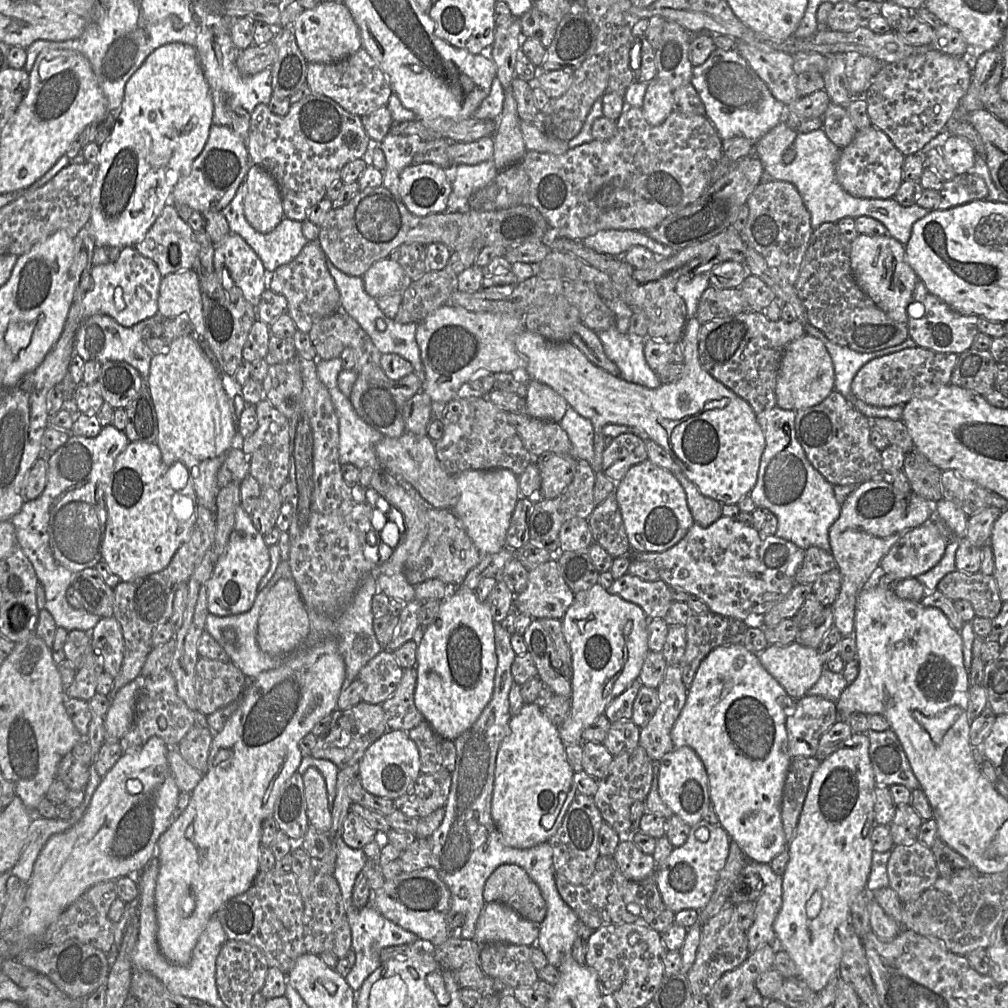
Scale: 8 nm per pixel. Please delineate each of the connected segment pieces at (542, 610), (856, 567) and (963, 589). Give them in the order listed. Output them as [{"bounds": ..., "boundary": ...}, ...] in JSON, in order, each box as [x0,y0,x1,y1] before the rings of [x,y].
[{"bounds":[514,559,575,619],"boundary":[[[553,559],[528,573],[525,590],[515,595],[514,610],[534,619],[560,619],[573,602],[575,593],[565,583]]]},{"bounds":[829,481,937,637],"boundary":[[[868,481],[857,485],[841,504],[838,519],[829,528],[830,553],[841,575],[839,594],[831,605],[833,626],[843,637],[854,630],[857,595],[869,576],[879,567],[881,559],[908,531],[929,521],[935,515],[937,502],[932,502],[913,491],[897,491],[891,482]]]},{"bounds":[937,572,1003,620],"boundary":[[[950,572],[939,581],[937,590],[951,600],[969,601],[977,616],[990,620],[998,615],[1003,603],[994,577],[981,572]]]}]

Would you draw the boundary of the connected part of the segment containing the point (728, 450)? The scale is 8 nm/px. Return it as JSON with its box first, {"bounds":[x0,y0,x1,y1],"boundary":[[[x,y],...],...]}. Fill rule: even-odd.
{"bounds":[515,318,766,505],"boundary":[[[697,318],[687,320],[683,336],[678,342],[683,355],[683,375],[677,381],[663,384],[655,389],[631,383],[610,374],[594,365],[579,348],[570,342],[553,342],[525,329],[516,336],[515,346],[527,359],[525,372],[528,378],[550,386],[563,396],[569,406],[591,421],[594,433],[601,431],[605,424],[638,428],[647,434],[648,439],[667,451],[685,477],[699,489],[701,494],[723,505],[737,504],[742,497],[749,495],[757,482],[760,460],[766,444],[765,436],[750,404],[713,378],[700,365],[698,355],[700,328],[701,323]],[[722,398],[729,399],[725,407],[705,409],[707,402]]]}

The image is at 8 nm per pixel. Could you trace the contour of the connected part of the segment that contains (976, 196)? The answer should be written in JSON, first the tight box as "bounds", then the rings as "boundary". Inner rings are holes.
{"bounds":[934,172,988,209],"boundary":[[[966,172],[944,183],[934,209],[949,209],[973,200],[986,199],[987,196],[988,190],[984,180],[976,174]]]}

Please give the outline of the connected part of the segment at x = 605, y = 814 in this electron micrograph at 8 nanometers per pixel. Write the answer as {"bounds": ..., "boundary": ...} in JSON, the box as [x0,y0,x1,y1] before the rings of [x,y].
{"bounds":[593,746,653,841],"boundary":[[[637,746],[631,751],[614,756],[606,774],[598,781],[598,788],[593,796],[602,819],[619,835],[620,841],[631,841],[630,808],[636,801],[644,802],[652,785],[653,760],[644,748]]]}

